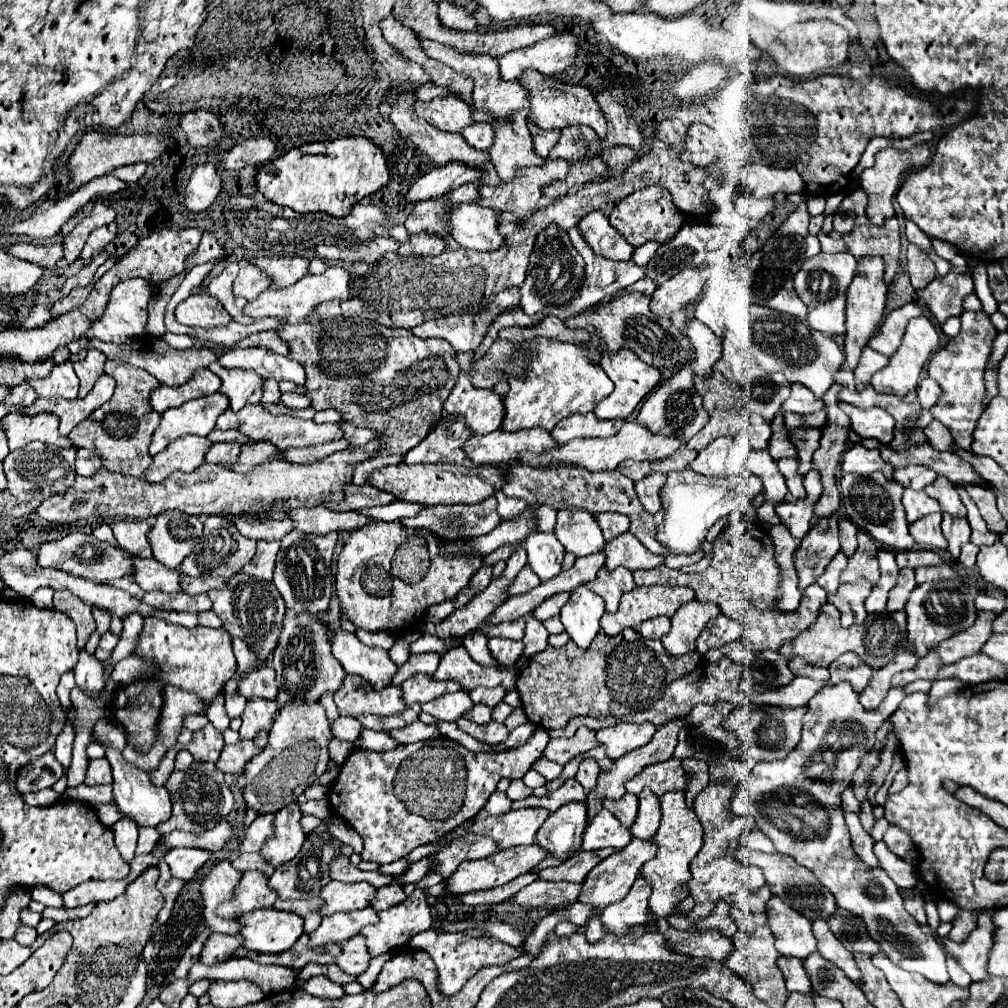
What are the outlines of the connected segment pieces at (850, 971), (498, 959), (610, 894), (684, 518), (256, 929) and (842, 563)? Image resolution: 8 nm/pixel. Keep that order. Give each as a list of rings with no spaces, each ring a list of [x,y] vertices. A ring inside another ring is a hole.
[[[814,920],[812,922],[812,932],[818,940],[818,952],[822,954],[822,958],[830,960],[832,964],[836,964],[840,970],[846,972],[846,976],[854,982],[860,980],[860,970],[856,968],[856,962],[852,958],[852,954],[840,944],[840,940],[836,940],[836,936],[830,932],[828,922],[826,920]]]
[[[426,930],[426,932],[416,934],[408,942],[408,946],[414,950],[426,950],[430,954],[430,958],[434,960],[434,964],[438,968],[438,986],[448,996],[456,994],[468,982],[468,978],[472,978],[480,968],[506,964],[524,954],[522,946],[514,948],[496,938],[470,938],[462,932],[450,934],[450,932],[438,932],[438,930]]]
[[[632,838],[632,842],[626,848],[614,852],[612,856],[608,856],[606,860],[602,860],[596,868],[592,868],[590,874],[586,876],[584,884],[582,884],[582,890],[580,890],[580,902],[590,904],[594,908],[590,916],[598,916],[608,904],[620,902],[628,894],[628,890],[632,888],[632,884],[638,878],[640,868],[644,866],[644,862],[652,860],[654,854],[656,854],[656,844],[652,840]]]
[[[690,468],[680,472],[670,472],[668,480],[660,492],[662,498],[662,524],[658,526],[656,540],[664,544],[672,554],[692,554],[700,550],[708,530],[720,518],[750,504],[764,490],[758,476],[748,474],[746,478],[708,478],[692,472]]]
[[[274,908],[252,910],[248,914],[242,914],[238,920],[242,926],[238,934],[244,938],[242,946],[248,950],[256,950],[256,952],[264,952],[264,954],[284,952],[302,936],[302,920],[300,920],[300,916],[296,916],[292,912],[278,912]]]
[[[838,552],[834,558],[832,558],[832,562],[826,566],[826,572],[816,580],[826,592],[836,592],[838,590],[838,586],[840,586],[840,574],[842,574],[842,570],[846,568],[846,556],[844,556],[844,552]]]

